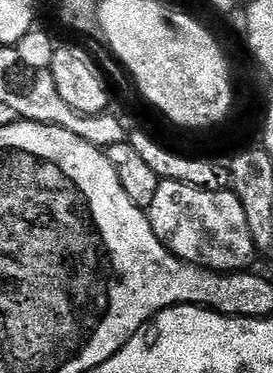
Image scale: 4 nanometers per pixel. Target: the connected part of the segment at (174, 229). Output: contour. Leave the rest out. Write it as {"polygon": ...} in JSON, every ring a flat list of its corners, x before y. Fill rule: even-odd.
{"polygon":[[162,180,156,190,156,198,152,198,148,215,156,238,160,238,163,246,180,260,187,260,190,264,199,264,201,268,216,272,240,272,253,265,250,263,256,257,256,249,252,242,252,230,248,230,244,206,240,206,240,198,236,198,232,190,217,192,197,188,185,180]]}

